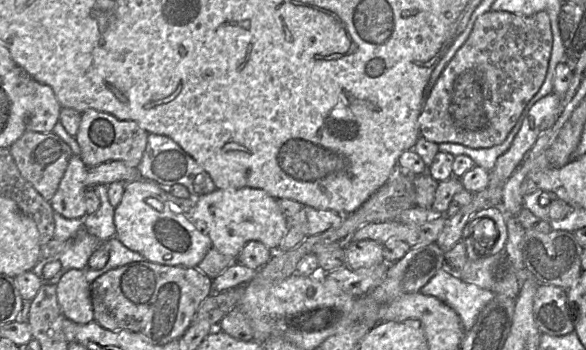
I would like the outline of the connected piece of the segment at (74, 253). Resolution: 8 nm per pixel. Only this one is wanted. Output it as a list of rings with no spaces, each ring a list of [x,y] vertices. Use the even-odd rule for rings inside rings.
[[[80,230],[72,239],[69,240],[70,247],[68,249],[48,258],[40,259],[31,270],[39,277],[41,284],[56,285],[63,274],[68,270],[83,270],[88,267],[88,260],[90,256],[104,242],[89,234],[85,230]],[[55,261],[59,262],[61,267],[54,276],[52,276],[50,279],[46,279],[44,277],[43,270],[47,264]]]

